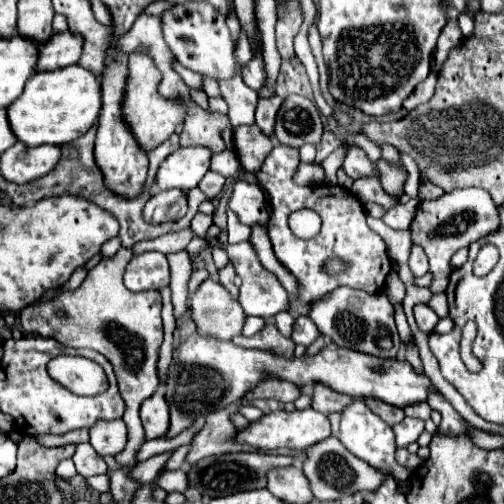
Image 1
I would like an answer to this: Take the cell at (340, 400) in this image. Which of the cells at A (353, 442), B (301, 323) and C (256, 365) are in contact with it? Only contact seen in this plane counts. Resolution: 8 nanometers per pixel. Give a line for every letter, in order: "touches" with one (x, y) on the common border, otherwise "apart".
A: touches (345, 406)
B: apart
C: touches (332, 388)

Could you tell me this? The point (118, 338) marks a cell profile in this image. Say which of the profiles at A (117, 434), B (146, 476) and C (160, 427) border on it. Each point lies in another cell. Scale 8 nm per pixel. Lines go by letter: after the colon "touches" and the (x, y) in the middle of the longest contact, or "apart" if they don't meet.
A: touches (126, 436)
B: touches (130, 476)
C: touches (139, 414)

